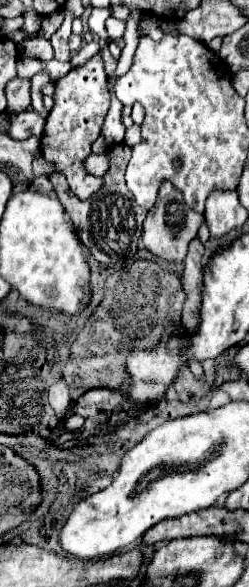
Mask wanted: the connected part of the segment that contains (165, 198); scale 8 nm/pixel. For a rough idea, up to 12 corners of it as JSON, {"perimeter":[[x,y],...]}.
{"perimeter":[[169,182],[143,224],[143,246],[183,264],[203,214]]}

